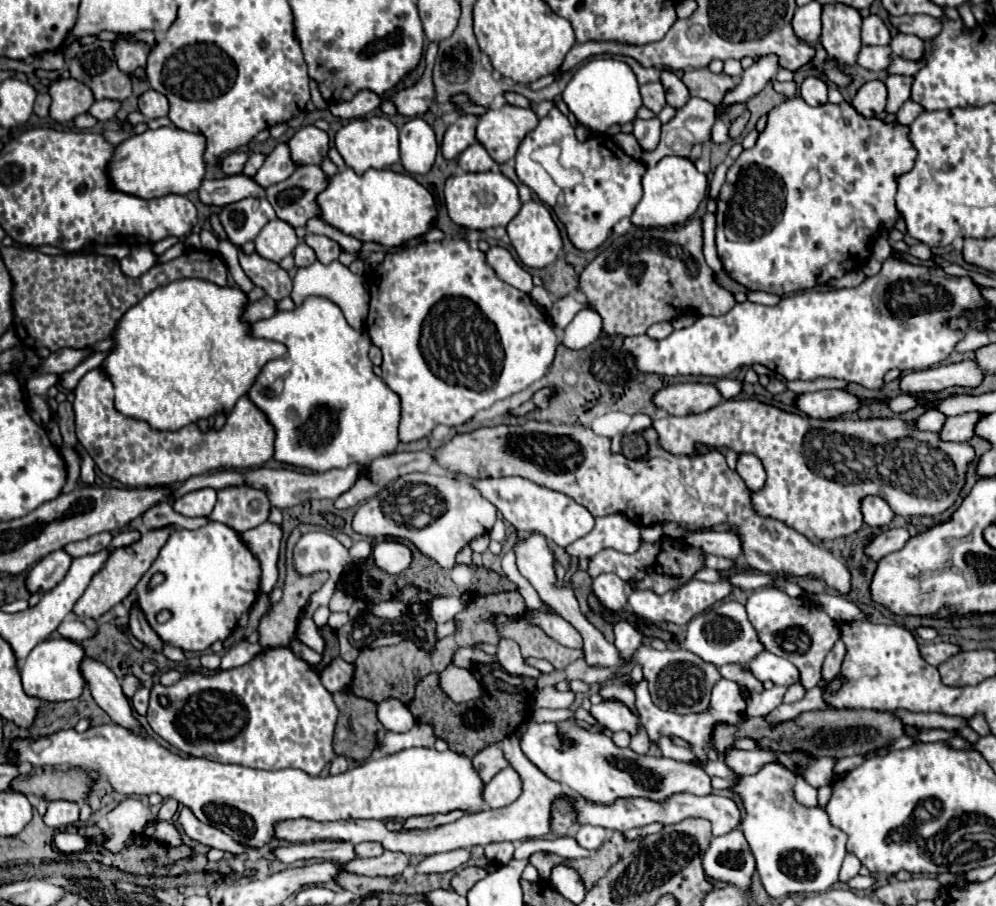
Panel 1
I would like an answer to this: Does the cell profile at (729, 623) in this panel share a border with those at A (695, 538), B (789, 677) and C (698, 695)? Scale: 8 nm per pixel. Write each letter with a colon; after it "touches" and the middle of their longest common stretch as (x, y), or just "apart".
A: apart
B: touches (756, 656)
C: touches (698, 656)

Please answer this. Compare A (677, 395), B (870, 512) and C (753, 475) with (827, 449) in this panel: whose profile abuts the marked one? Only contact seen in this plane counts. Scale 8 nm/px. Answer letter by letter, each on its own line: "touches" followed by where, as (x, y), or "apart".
A: touches (696, 412)
B: touches (881, 498)
C: touches (761, 464)

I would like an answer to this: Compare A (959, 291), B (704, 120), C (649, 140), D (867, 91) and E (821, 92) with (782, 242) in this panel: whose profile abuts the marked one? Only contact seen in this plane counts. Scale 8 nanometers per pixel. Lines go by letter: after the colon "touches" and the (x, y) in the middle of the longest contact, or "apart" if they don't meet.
A: touches (805, 290)
B: apart
C: apart
D: touches (859, 112)
E: touches (810, 104)

